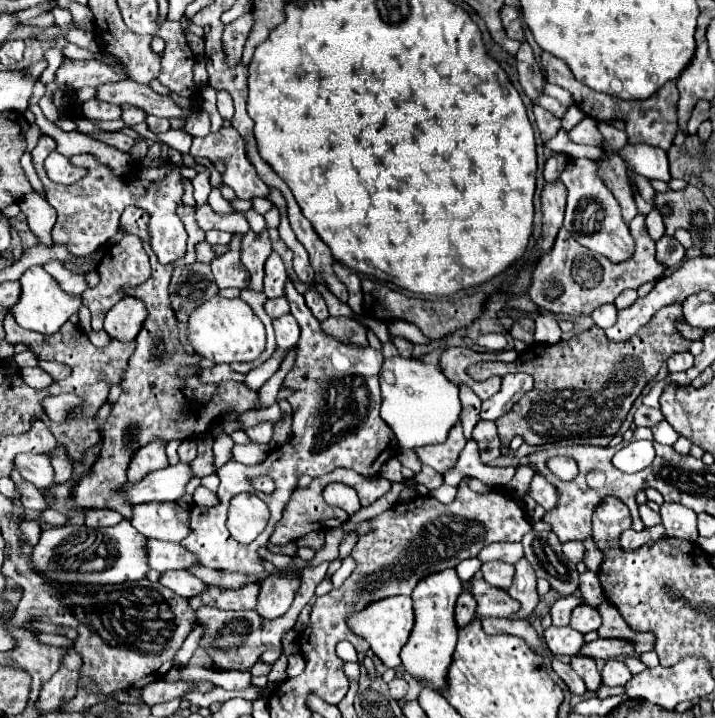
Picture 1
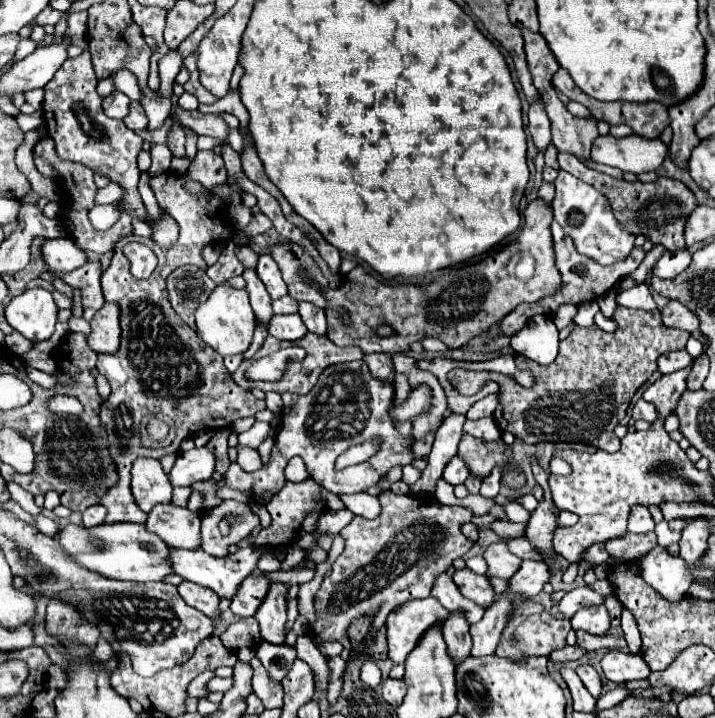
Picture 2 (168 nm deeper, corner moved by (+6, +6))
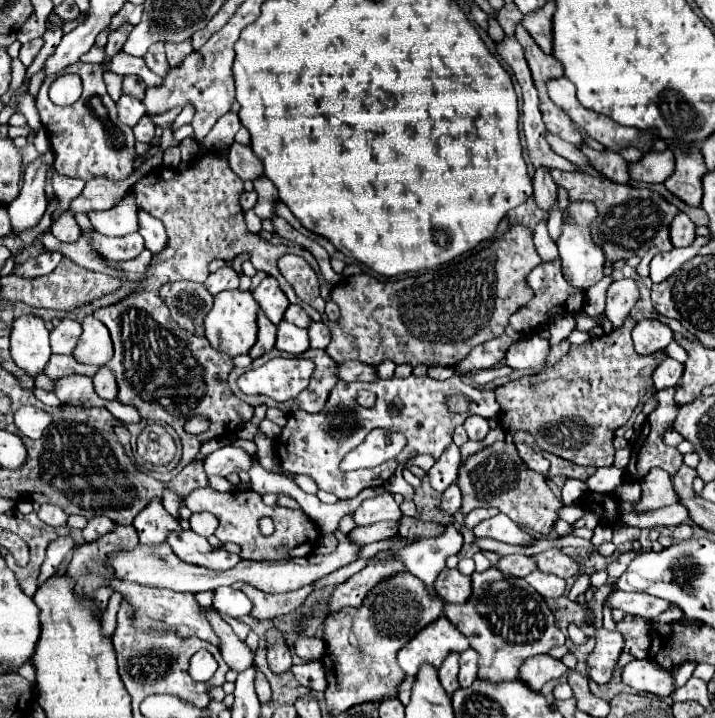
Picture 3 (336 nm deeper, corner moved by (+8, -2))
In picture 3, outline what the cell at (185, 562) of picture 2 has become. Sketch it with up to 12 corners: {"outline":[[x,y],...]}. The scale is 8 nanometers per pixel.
{"outline":[[231,587],[215,591],[213,607],[231,617],[251,613],[253,603]]}

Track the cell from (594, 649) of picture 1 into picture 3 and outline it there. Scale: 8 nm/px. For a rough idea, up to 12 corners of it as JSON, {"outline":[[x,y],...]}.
{"outline":[[549,655],[529,657],[517,679],[533,691],[567,675]]}

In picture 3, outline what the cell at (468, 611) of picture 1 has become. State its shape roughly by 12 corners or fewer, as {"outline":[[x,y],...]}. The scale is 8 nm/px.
{"outline":[[451,653],[439,669],[439,681],[451,697],[457,691],[459,653]]}

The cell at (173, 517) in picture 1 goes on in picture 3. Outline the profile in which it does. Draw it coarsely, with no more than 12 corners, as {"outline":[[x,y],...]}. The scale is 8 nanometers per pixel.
{"outline":[[193,531],[171,533],[179,559],[215,571],[233,569],[241,557],[209,545]]}

